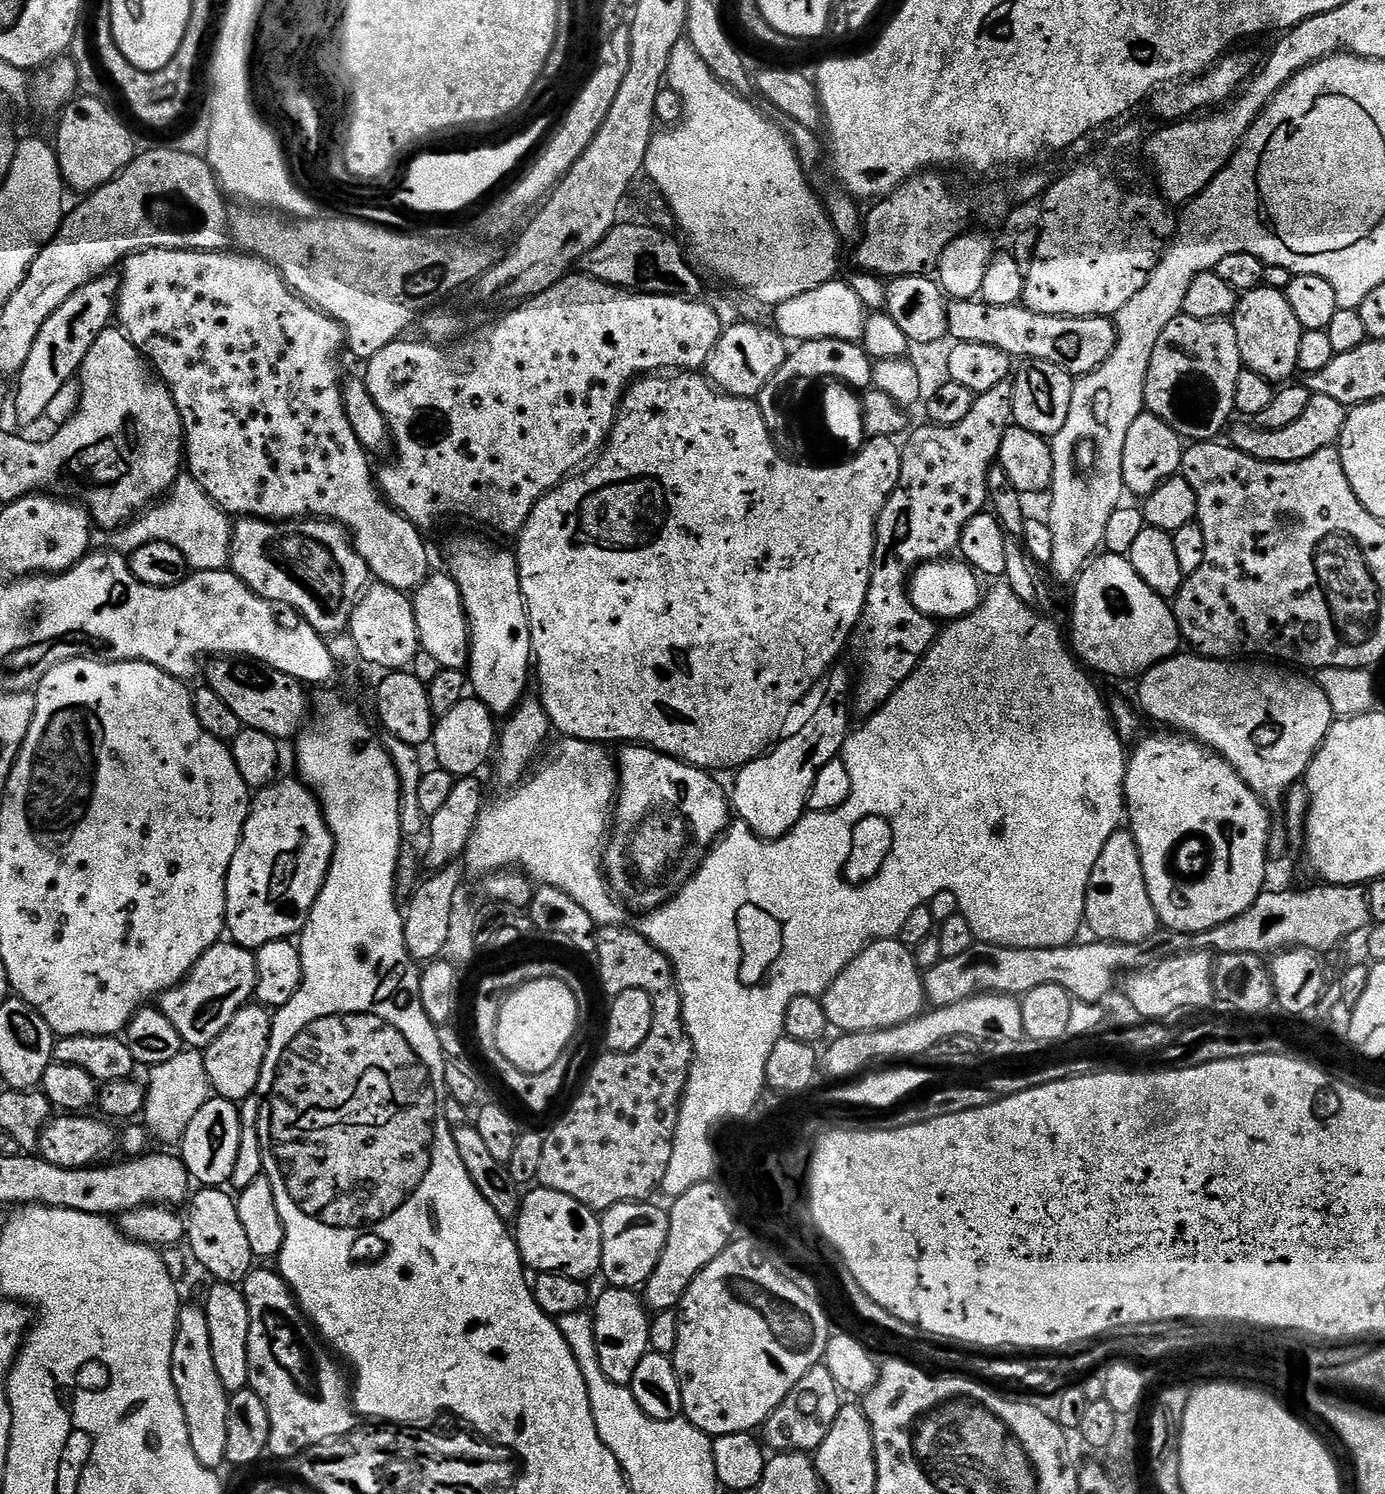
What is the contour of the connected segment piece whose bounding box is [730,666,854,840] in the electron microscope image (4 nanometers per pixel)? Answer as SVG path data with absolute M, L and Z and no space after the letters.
M841 666L833 667L827 675L821 678L811 690L803 696L790 710L790 714L783 720L780 731L780 741L771 750L751 760L735 773L736 785L730 788L730 804L739 819L756 836L764 840L782 838L794 825L803 818L808 807L810 786L814 786L814 778L826 762L837 759L841 755L845 740L850 735L848 728L848 712L850 716L850 693L854 688L854 680Z

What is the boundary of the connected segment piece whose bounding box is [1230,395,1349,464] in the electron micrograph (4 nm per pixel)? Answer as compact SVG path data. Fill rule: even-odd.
M1313 395L1310 398L1310 406L1306 406L1302 418L1296 419L1291 426L1282 426L1282 430L1266 430L1248 422L1240 422L1244 424L1231 429L1233 432L1230 444L1242 454L1250 458L1258 458L1262 462L1271 464L1302 462L1302 458L1310 458L1310 454L1318 454L1318 450L1331 448L1339 441L1342 430L1346 426L1348 413L1349 409L1337 399Z

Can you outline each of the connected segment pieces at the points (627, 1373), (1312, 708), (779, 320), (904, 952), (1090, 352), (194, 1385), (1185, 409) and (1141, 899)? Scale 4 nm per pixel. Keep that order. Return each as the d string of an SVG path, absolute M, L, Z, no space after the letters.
M611 1286L605 1287L605 1289L605 1292L597 1298L596 1305L594 1305L594 1300L590 1308L598 1366L602 1368L602 1374L606 1374L606 1378L610 1378L610 1382L628 1386L631 1385L634 1378L634 1370L638 1370L638 1362L642 1362L642 1358L650 1351L650 1326L652 1325L650 1312L639 1291Z
M1199 654L1184 655L1170 657L1155 669L1154 674L1147 677L1148 688L1140 692L1139 707L1143 715L1160 724L1169 724L1172 727L1169 729L1205 744L1226 758L1234 770L1238 770L1246 786L1250 786L1256 796L1269 805L1279 805L1288 789L1305 779L1314 754L1330 730L1334 717L1326 694L1317 686L1315 679L1308 677L1307 680L1299 676L1304 675L1299 671L1272 662L1233 662Z
M844 278L827 280L826 283L814 290L806 290L806 294L798 294L796 298L786 298L781 304L775 305L774 312L776 312L774 327L789 342L825 340L826 338L834 338L842 342L860 342L863 341L865 324L870 315L862 300L851 288L849 281Z
M899 938L867 944L823 994L829 1025L840 1034L869 1032L893 1028L921 1015L926 1008L924 977L912 956L915 956L913 949L907 948Z
M981 300L951 301L947 320L949 337L957 343L979 342L994 346L1014 360L1048 361L1074 378L1094 371L1109 357L1116 345L1115 323L1109 317L1040 315L1022 304L990 306Z
M185 1303L177 1314L170 1370L178 1390L178 1402L182 1402L182 1414L186 1414L190 1446L194 1446L194 1454L202 1466L220 1470L226 1464L226 1410L230 1394L226 1386L222 1386L222 1378L218 1378L218 1369L210 1354L210 1326L199 1303Z
M1178 315L1158 337L1158 346L1150 358L1150 370L1146 374L1144 407L1153 412L1166 426L1174 429L1188 442L1212 442L1224 427L1229 427L1228 419L1236 412L1234 393L1238 387L1238 374L1242 370L1238 354L1238 334L1234 334L1231 319L1203 320Z
M1116 831L1110 842L1102 846L1102 854L1098 854L1098 862L1094 862L1086 890L1084 919L1087 931L1092 931L1097 941L1114 944L1143 944L1151 941L1156 928L1161 927L1154 902L1150 902L1142 858L1131 831Z

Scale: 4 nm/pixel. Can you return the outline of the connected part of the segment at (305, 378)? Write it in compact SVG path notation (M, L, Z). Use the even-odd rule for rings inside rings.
M146 248L143 250L136 250L131 253L123 261L124 264L124 282L123 280L118 286L118 297L114 304L114 316L118 321L119 327L122 329L125 336L127 336L129 342L134 345L139 352L144 356L145 360L152 365L157 376L164 381L168 386L168 393L174 398L174 402L178 406L178 414L180 415L180 421L184 427L184 442L186 445L186 472L187 475L192 476L196 480L198 486L205 491L205 494L209 496L217 504L221 510L227 514L231 514L236 518L255 518L257 520L267 520L269 522L287 522L297 518L323 518L325 520L331 520L345 529L356 549L356 553L368 563L369 573L379 583L389 584L391 588L396 588L399 592L408 594L413 590L419 588L420 583L430 575L430 567L428 568L428 548L424 545L421 529L417 528L407 516L396 511L387 499L382 498L382 493L378 487L377 481L374 479L374 468L368 465L370 460L369 453L364 451L364 447L358 442L358 438L354 434L354 430L350 426L350 422L346 418L346 410L344 409L344 394L341 388L342 375L336 369L336 359L340 356L340 348L345 347L346 337L344 330L341 328L339 322L337 322L333 316L327 316L326 313L320 312L299 296L298 293L293 292L282 277L280 277L280 271L274 267L273 264L268 264L266 261L261 260L259 256L253 256L251 254L237 254L232 250L217 250L214 252L195 252L194 250L162 250L161 248Z

